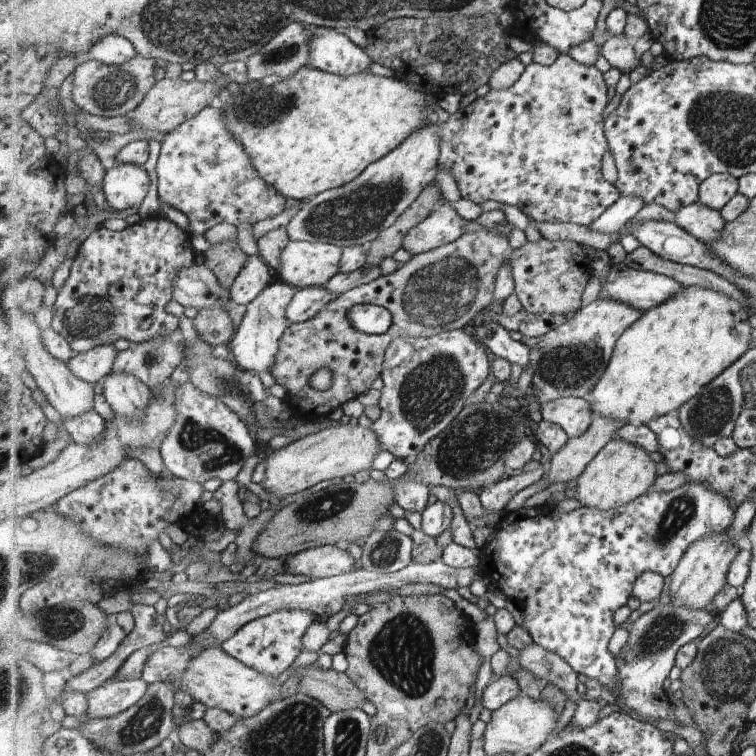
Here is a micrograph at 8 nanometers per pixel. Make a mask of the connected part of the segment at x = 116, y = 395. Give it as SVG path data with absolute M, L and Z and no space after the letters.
M111 372L103 378L104 398L113 412L139 418L151 402L151 387L129 372Z

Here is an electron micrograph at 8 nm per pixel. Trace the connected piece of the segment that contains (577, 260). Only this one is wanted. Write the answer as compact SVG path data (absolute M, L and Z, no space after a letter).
M551 241L527 242L523 248L511 249L506 259L516 286L516 294L524 310L532 314L563 315L576 313L583 306L583 292L591 280L591 258L581 243Z

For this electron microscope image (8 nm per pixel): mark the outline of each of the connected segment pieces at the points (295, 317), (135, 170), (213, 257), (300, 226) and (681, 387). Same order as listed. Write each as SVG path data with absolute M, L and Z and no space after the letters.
M326 287L299 289L287 308L290 324L302 323L315 318L321 310L325 310L327 304L335 302L337 298L339 294L331 294Z
M116 164L105 175L104 194L110 208L119 212L139 208L149 194L151 178L139 164Z
M237 238L221 244L212 244L211 249L205 252L206 265L215 273L219 284L222 284L225 290L231 290L241 270L245 268L249 254L239 246Z
M437 125L425 126L413 132L399 148L391 154L374 162L353 182L337 188L326 190L305 201L301 210L288 223L288 235L291 241L321 241L338 244L341 248L366 245L379 238L387 228L393 226L400 216L416 202L419 195L431 184L435 183L435 176L439 171L440 142Z
M683 285L683 290L669 296L667 302L647 310L617 342L613 356L603 378L595 390L586 397L595 416L615 418L625 424L647 426L655 418L661 418L689 402L708 382L717 378L729 366L745 356L751 348L751 324L749 308L731 296L725 296L711 288Z

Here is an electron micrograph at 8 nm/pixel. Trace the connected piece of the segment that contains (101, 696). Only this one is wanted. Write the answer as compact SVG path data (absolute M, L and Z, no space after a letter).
M145 680L107 682L88 694L88 712L93 719L119 716L147 694L149 685Z

